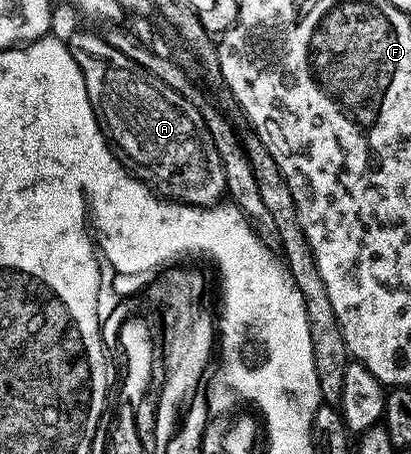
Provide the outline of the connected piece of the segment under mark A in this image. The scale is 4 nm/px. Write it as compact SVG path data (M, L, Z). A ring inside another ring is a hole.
M74 32L68 36L68 43L72 58L76 58L76 66L80 66L84 74L86 92L90 95L90 104L106 143L114 149L115 156L121 160L127 172L167 200L195 204L197 208L217 205L227 195L224 166L216 150L216 142L212 142L212 134L208 134L208 126L204 126L200 110L176 94L172 86L164 86L164 82L144 70L144 66L135 64L131 58L120 54L120 50L113 49L102 34Z

